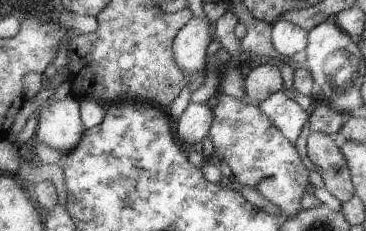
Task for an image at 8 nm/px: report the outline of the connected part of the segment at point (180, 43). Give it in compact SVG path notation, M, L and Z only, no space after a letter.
M189 19L173 37L171 53L177 67L185 73L203 71L207 63L207 45L211 43L209 25L203 19Z

